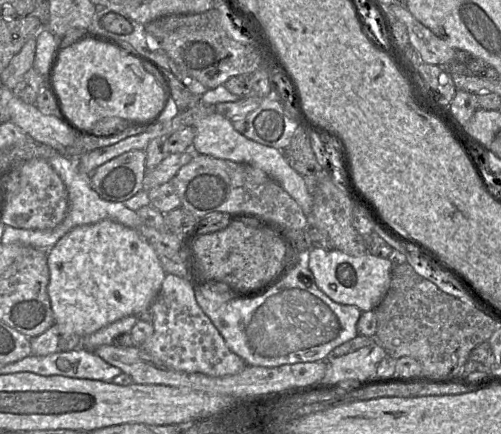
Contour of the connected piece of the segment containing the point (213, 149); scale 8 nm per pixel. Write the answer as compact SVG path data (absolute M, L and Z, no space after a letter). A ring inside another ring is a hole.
M212 113L198 120L194 125L195 138L191 148L195 153L210 155L215 158L245 163L263 170L275 179L282 188L299 204L306 215L309 215L313 205L313 197L308 190L305 179L292 168L281 150L255 142L233 127L231 120Z

